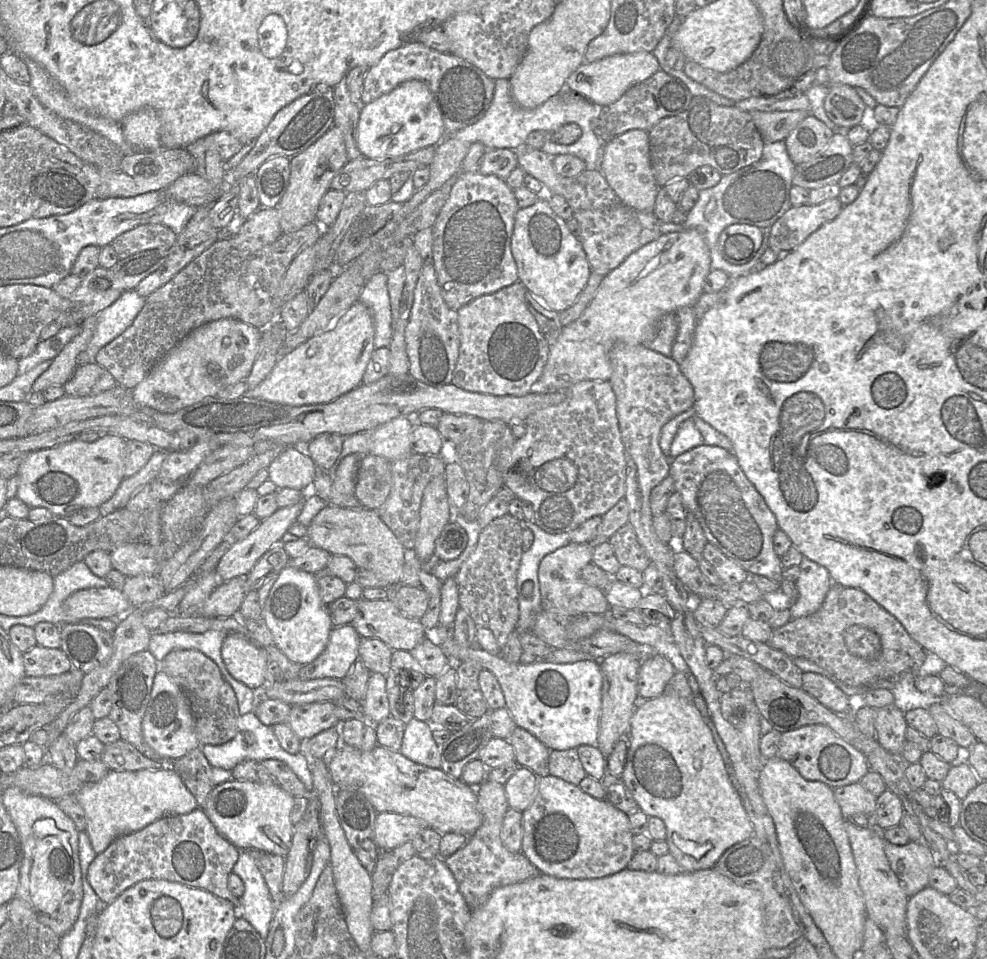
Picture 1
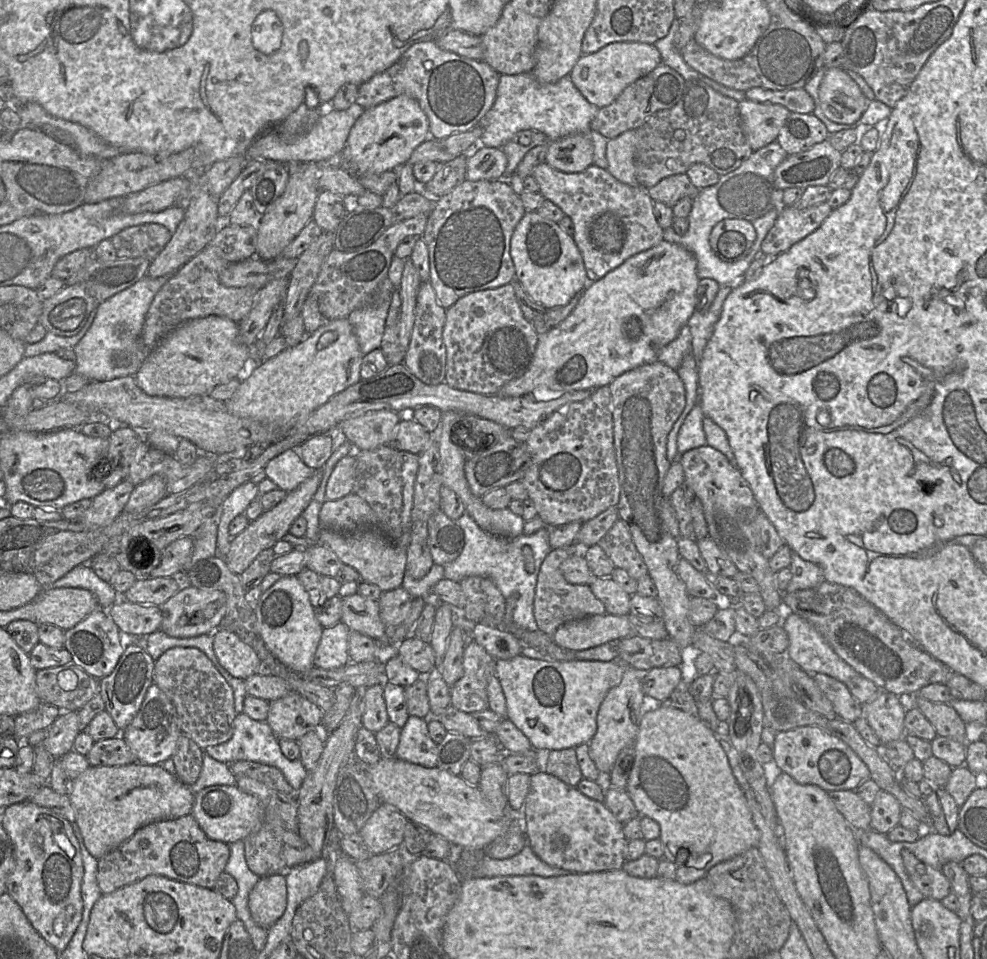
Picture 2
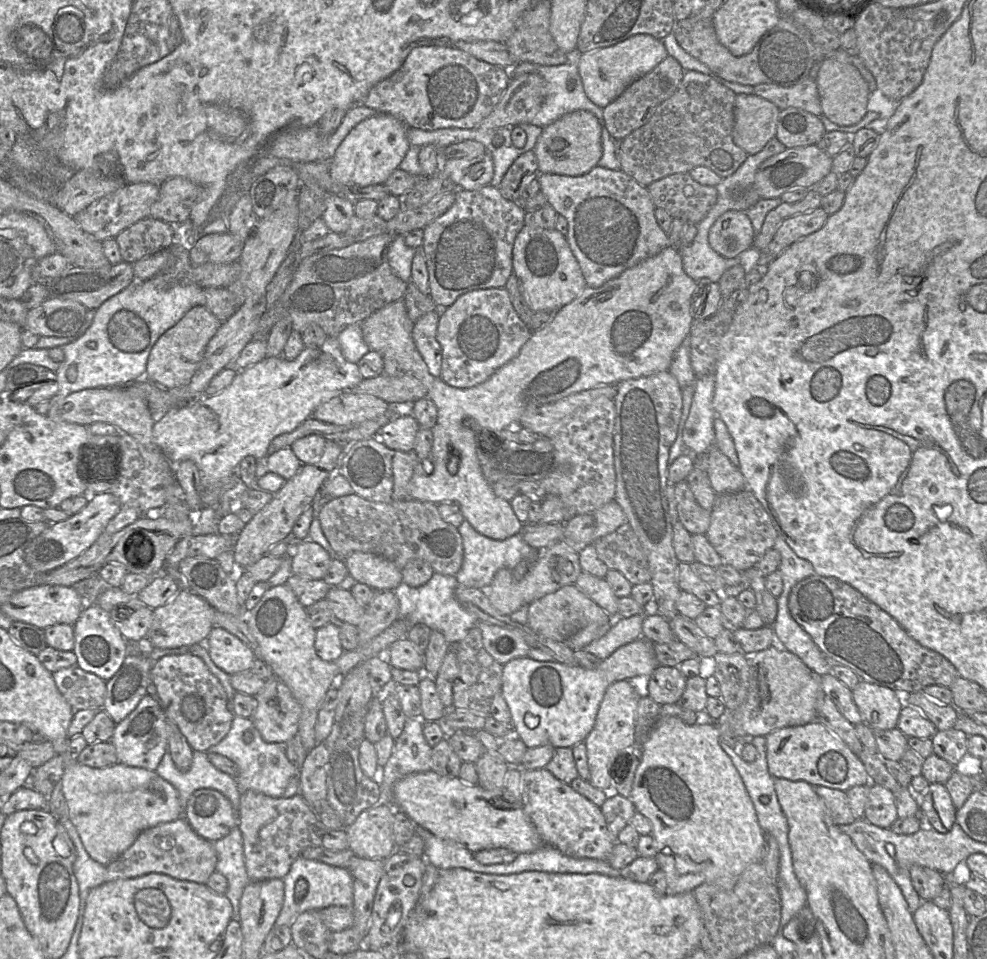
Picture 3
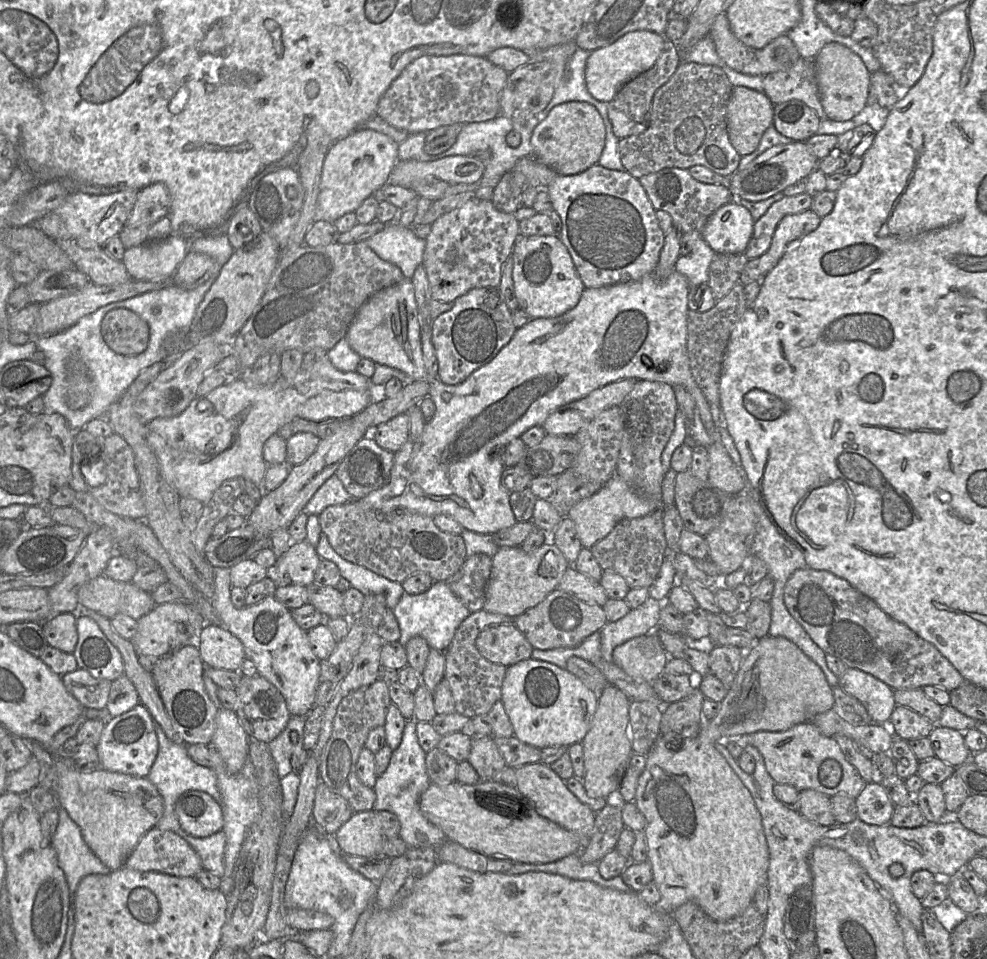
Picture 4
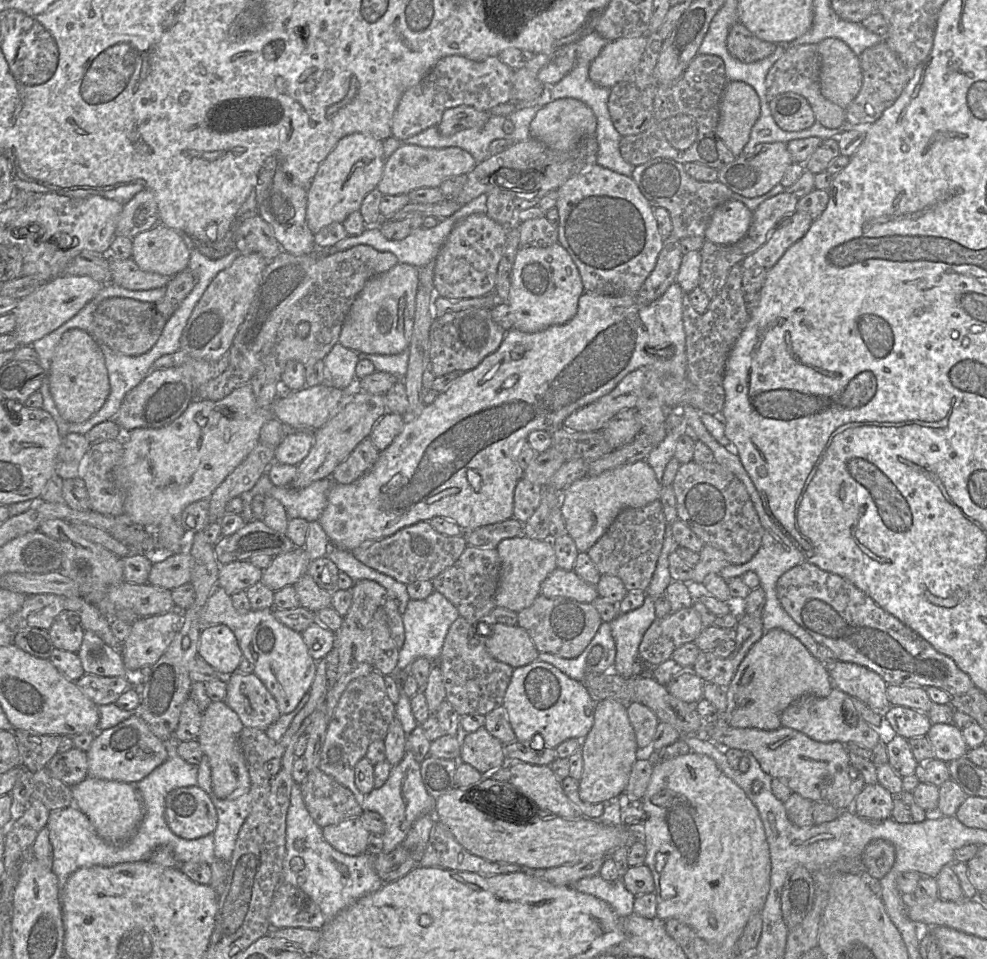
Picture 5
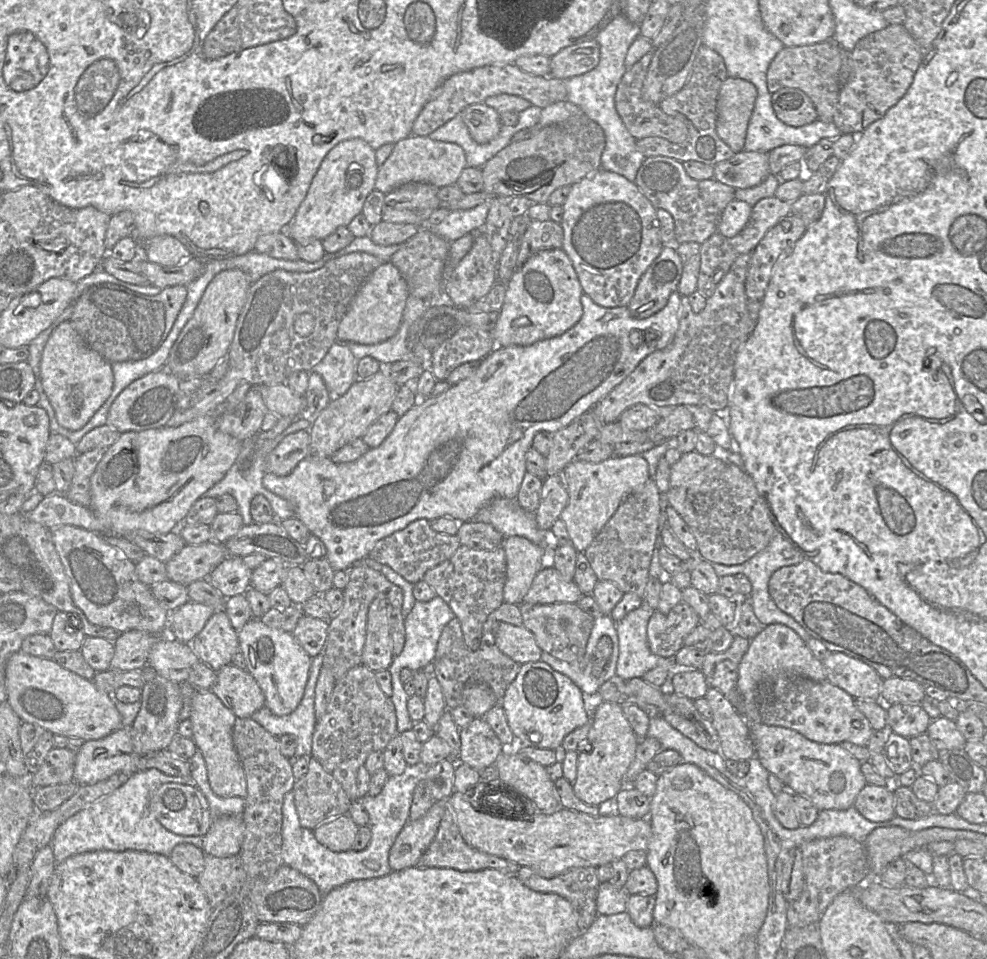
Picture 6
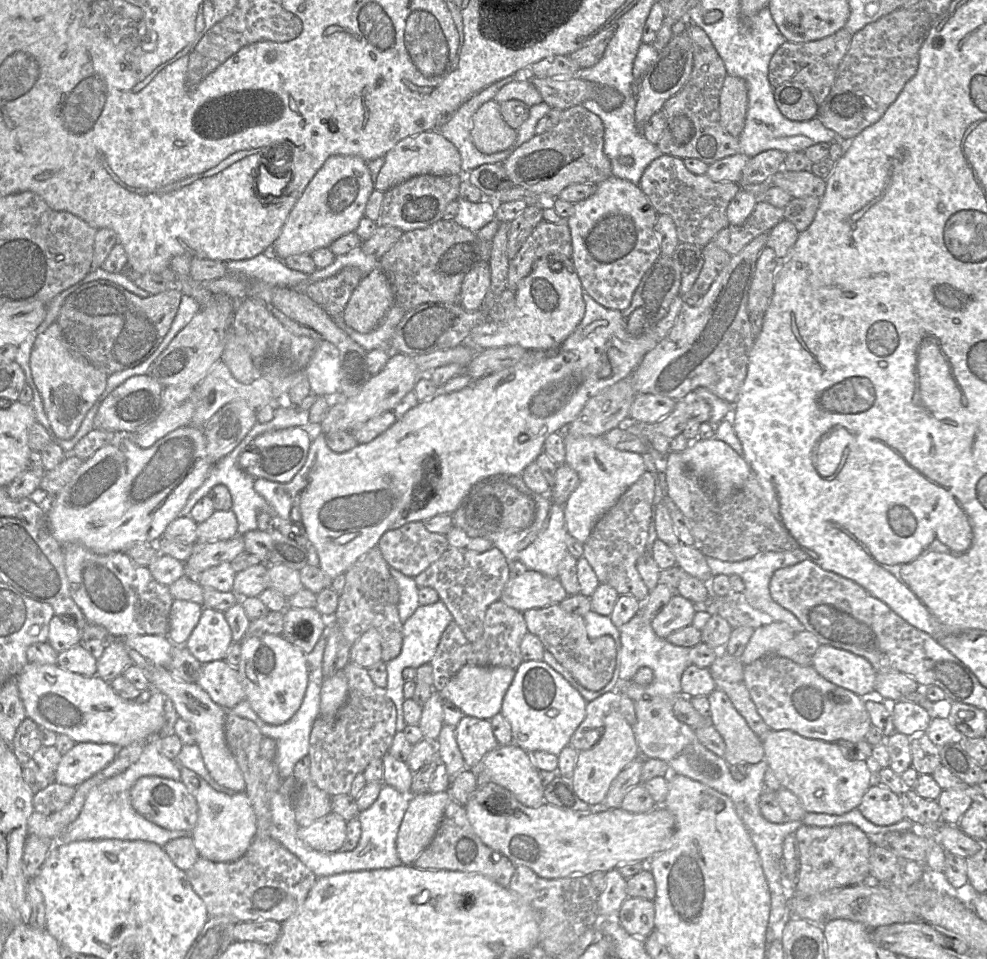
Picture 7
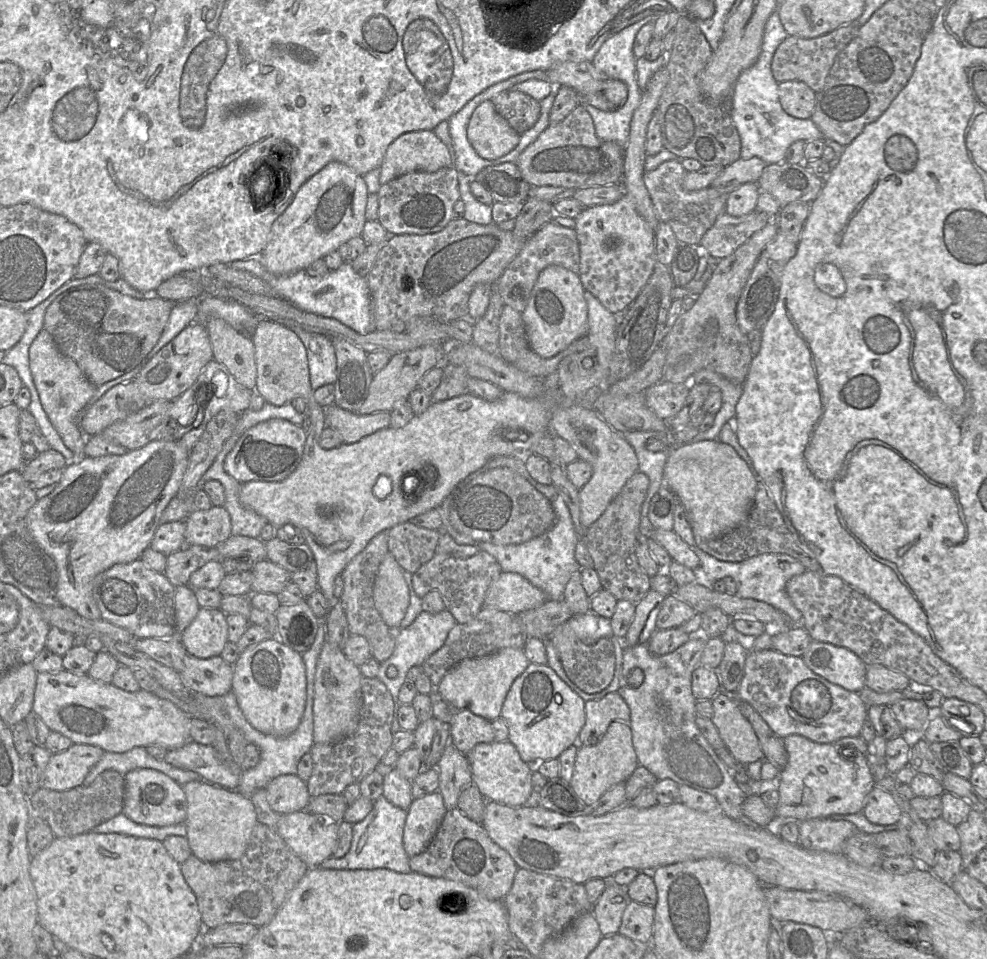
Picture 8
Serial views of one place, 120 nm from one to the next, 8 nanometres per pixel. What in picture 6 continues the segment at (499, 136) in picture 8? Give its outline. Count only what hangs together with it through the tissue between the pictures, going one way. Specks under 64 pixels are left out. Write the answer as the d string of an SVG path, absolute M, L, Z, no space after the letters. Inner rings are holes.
M485 103L472 104L460 113L471 137L480 144L496 138L502 123L500 114Z

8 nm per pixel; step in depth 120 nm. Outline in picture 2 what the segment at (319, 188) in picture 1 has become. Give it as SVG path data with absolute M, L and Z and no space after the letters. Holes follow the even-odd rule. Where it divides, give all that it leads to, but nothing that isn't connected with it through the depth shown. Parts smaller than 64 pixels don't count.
M302 162L289 167L289 179L281 196L259 216L257 220L257 244L255 256L263 261L270 261L280 256L283 249L313 219L314 206L320 189L316 183L316 162Z

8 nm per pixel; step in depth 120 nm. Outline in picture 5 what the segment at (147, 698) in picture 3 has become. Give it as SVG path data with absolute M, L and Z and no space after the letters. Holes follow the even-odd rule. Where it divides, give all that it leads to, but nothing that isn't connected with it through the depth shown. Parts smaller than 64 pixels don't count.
M137 713L112 728L98 731L86 754L88 776L129 784L141 781L168 757L164 742L150 731Z

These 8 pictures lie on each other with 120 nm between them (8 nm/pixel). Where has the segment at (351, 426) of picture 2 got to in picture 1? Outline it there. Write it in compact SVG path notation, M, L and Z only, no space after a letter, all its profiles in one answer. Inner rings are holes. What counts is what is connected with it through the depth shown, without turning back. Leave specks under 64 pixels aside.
M406 417L394 418L370 431L369 453L396 460L412 451L413 426Z

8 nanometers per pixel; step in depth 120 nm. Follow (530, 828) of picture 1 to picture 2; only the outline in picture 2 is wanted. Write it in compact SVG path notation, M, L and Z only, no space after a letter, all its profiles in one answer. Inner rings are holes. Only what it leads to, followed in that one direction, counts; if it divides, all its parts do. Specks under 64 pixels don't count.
M546 772L530 776L521 821L528 846L545 863L570 873L622 869L628 840L620 823L604 803L592 800Z

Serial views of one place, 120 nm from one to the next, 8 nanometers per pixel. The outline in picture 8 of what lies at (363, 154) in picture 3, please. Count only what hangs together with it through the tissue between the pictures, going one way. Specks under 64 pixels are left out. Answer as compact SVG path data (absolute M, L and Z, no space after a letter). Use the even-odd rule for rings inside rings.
M341 162L328 163L299 188L291 204L272 224L267 245L259 255L263 266L273 274L292 274L305 270L314 261L324 258L331 251L336 251L343 243L361 236L366 222L368 195L362 175Z

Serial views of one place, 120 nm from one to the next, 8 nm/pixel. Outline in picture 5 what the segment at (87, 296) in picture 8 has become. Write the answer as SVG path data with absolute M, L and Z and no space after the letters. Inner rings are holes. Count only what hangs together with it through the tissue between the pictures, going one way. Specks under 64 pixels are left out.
M185 269L171 277L164 297L157 302L140 302L122 297L108 298L99 303L94 313L90 335L99 345L106 345L114 352L127 356L144 354L155 345L166 322L194 286L194 275L189 269Z

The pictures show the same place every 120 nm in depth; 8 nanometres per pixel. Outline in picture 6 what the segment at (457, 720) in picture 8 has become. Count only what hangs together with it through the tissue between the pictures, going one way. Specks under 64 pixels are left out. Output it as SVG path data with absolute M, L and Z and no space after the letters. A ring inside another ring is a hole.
M474 718L460 729L460 752L456 762L481 771L494 765L507 749L484 718Z

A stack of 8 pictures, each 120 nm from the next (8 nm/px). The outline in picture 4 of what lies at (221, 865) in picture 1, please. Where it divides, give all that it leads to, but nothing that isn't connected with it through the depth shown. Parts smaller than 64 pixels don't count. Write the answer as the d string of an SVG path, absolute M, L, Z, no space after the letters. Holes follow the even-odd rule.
M157 827L141 838L124 867L176 877L195 877L203 869L200 857L187 841L174 832Z

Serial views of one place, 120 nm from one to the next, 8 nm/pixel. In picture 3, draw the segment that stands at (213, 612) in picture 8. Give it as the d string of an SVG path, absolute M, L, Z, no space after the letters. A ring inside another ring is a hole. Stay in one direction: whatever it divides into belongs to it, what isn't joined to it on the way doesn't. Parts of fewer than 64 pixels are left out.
M213 626L205 645L215 665L229 676L251 670L256 659L250 647L220 626Z

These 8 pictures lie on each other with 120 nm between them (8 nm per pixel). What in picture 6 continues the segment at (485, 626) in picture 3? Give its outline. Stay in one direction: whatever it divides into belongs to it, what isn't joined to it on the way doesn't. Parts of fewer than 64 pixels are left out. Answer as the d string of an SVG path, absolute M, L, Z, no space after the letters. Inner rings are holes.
M495 621L492 634L499 650L515 662L525 664L540 660L542 650L534 635L524 626Z

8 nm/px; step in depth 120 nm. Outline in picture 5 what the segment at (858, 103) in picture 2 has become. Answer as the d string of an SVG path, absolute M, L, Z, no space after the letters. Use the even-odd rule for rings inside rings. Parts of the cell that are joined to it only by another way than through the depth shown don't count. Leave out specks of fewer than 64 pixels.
M825 38L817 47L821 93L845 110L862 87L863 74L859 56L838 38Z

